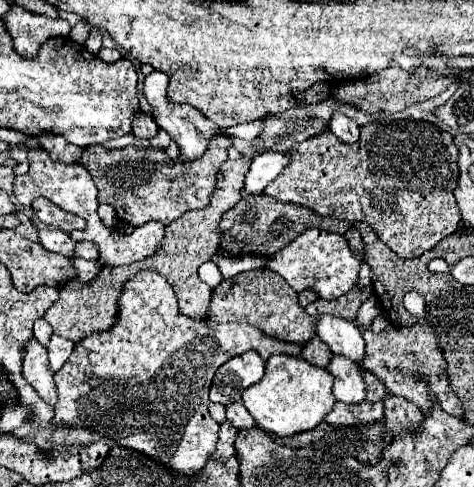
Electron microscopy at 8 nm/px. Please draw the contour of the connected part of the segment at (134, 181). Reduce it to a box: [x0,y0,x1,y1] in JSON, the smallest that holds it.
[80,134,232,226]

